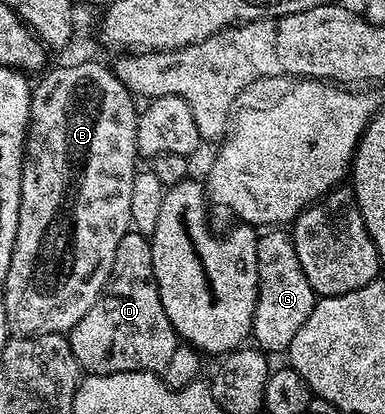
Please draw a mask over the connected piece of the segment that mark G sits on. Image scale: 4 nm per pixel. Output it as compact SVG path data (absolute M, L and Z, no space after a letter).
M265 230L258 235L257 265L259 286L251 340L266 354L284 353L291 346L291 338L299 334L299 326L307 322L319 297L314 292L311 282L307 282L303 266L299 266L299 254L295 254L293 237L288 231Z

